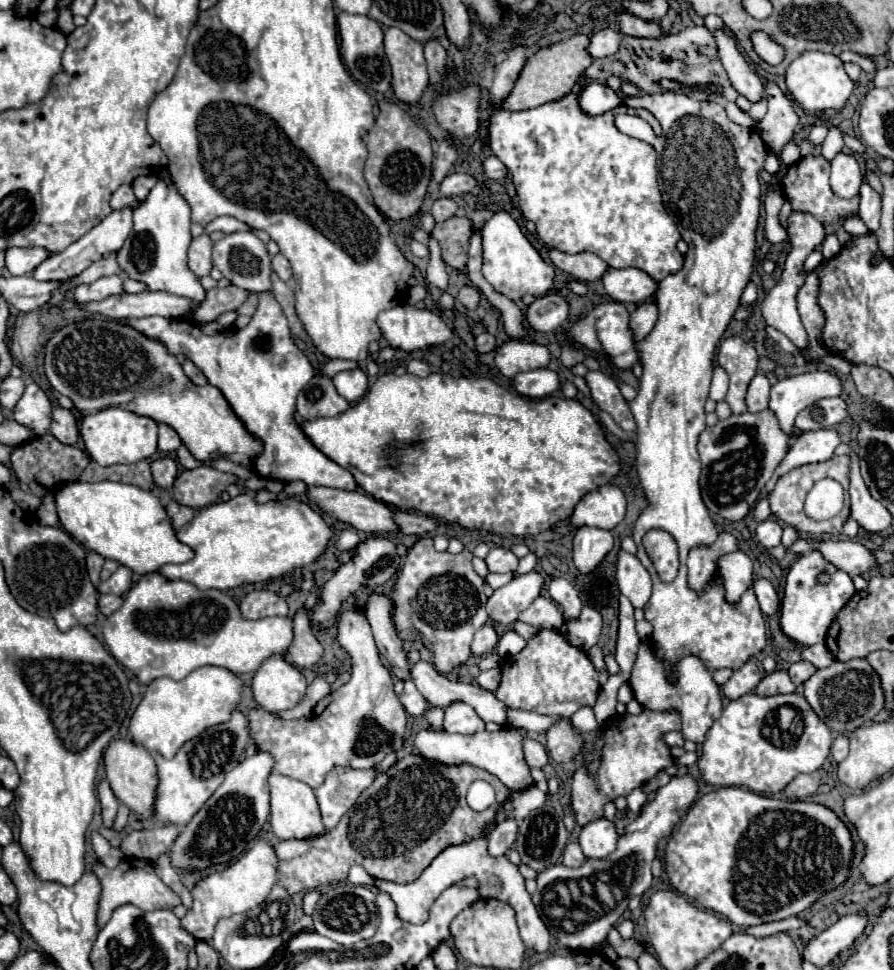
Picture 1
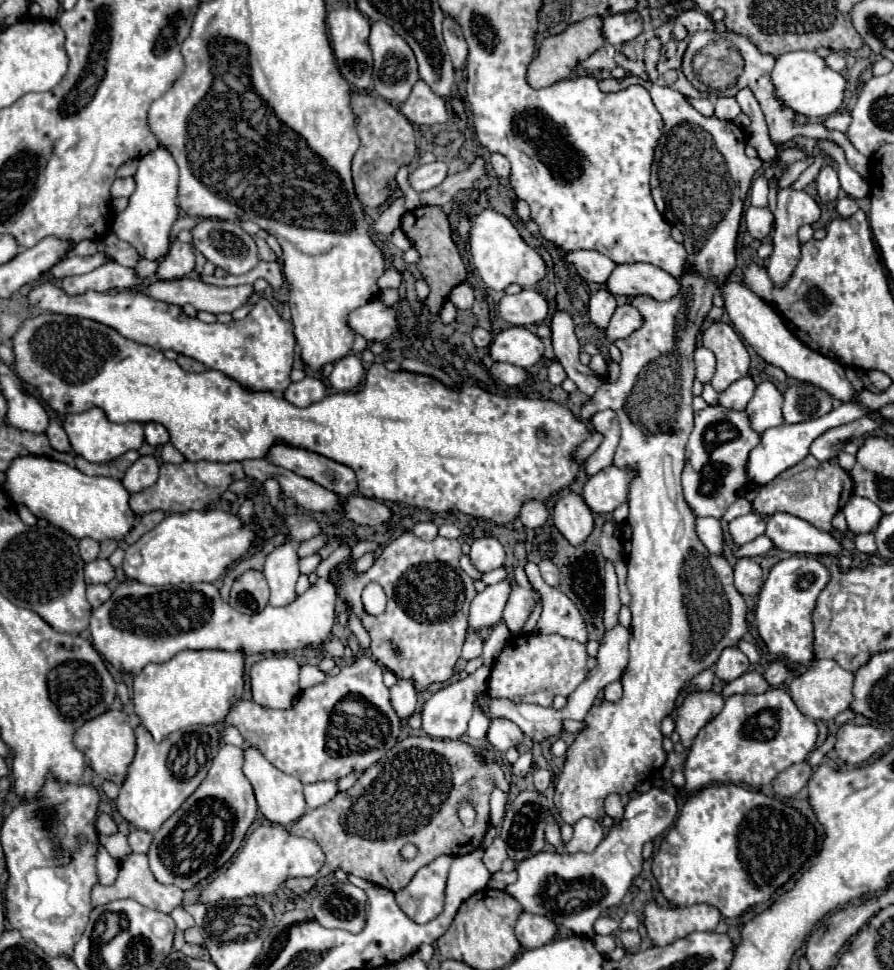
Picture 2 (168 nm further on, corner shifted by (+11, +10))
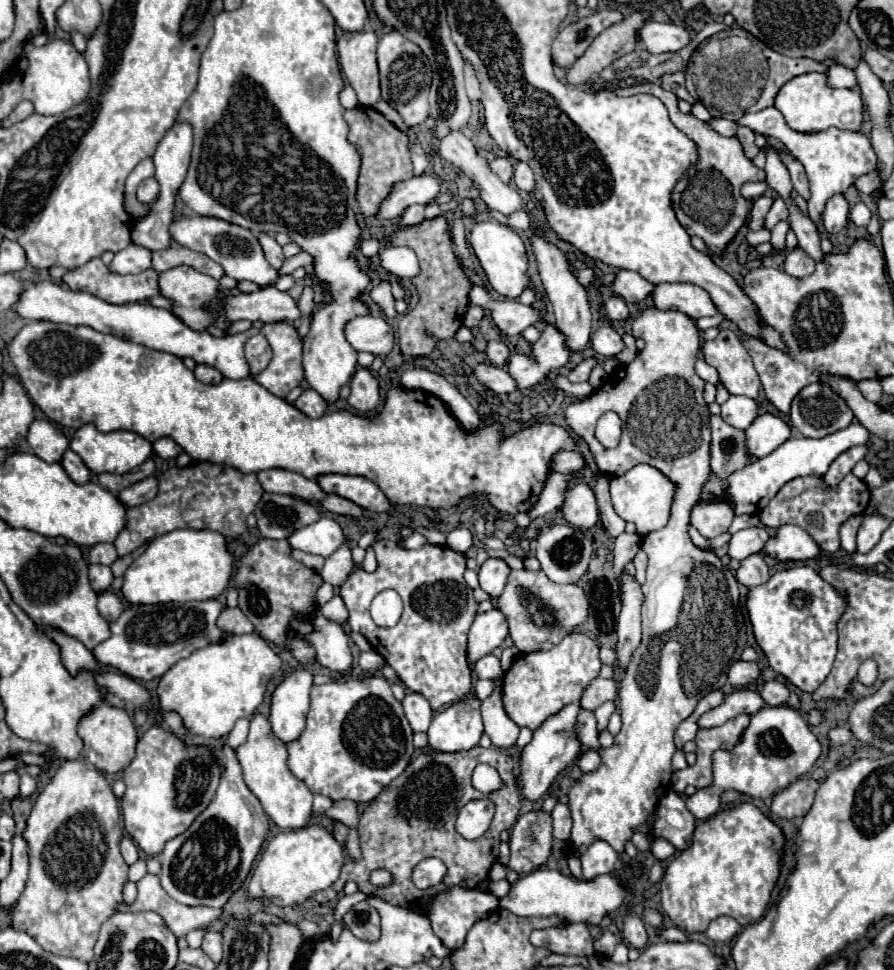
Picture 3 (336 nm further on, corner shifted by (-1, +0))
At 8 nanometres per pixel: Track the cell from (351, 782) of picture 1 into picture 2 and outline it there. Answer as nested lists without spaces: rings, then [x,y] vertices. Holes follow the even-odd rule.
[[[324,780],[304,786],[304,796],[308,808],[320,808],[328,804],[338,794],[338,782],[336,780]]]

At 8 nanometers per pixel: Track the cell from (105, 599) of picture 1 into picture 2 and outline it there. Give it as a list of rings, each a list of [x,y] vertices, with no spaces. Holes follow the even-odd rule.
[[[94,584],[86,588],[86,596],[92,608],[98,608],[102,606],[102,602],[106,602],[106,598],[110,598],[110,588],[106,584]]]

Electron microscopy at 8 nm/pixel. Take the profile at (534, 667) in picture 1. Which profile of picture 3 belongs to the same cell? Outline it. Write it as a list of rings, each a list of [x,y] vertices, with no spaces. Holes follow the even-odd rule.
[[[570,634],[550,652],[520,654],[508,674],[502,680],[502,702],[506,714],[518,724],[530,730],[538,728],[542,720],[562,710],[570,702],[578,702],[584,688],[598,676],[602,662],[598,658],[598,646],[586,634]]]

